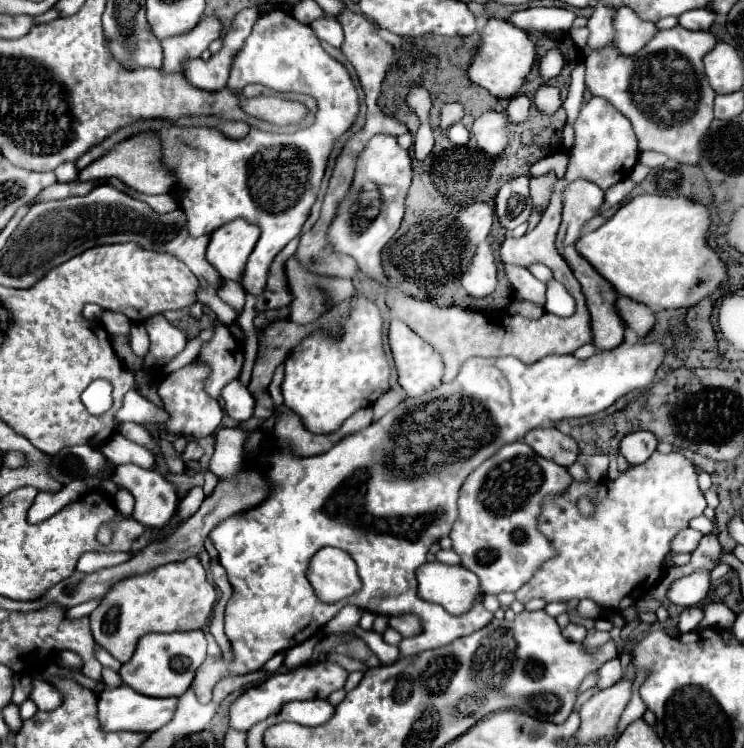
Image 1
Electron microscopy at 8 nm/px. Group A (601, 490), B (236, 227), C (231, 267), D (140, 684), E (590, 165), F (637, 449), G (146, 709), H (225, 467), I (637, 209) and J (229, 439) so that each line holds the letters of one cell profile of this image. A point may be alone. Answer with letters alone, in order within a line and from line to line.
A
B C
D
E
F
G
H J
I

